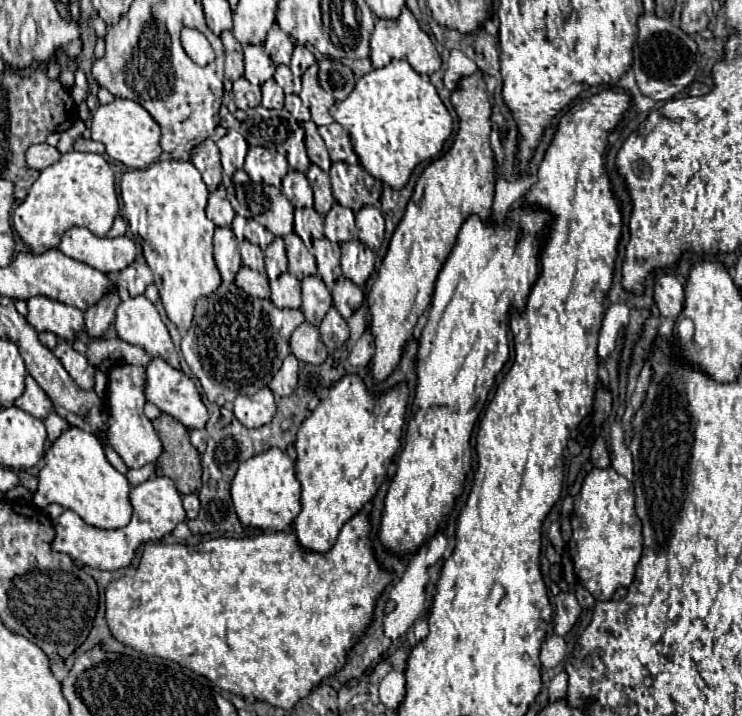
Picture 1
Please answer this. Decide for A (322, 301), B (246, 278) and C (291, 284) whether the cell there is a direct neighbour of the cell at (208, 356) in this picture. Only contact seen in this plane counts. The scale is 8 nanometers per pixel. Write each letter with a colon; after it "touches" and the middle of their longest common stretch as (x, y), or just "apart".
A: touches (303, 314)
B: touches (249, 293)
C: touches (283, 307)

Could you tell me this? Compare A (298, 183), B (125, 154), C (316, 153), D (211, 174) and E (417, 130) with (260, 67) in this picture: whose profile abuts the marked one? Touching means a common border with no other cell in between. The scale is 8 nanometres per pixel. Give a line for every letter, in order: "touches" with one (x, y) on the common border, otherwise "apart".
A: apart
B: apart
C: apart
D: apart
E: apart

